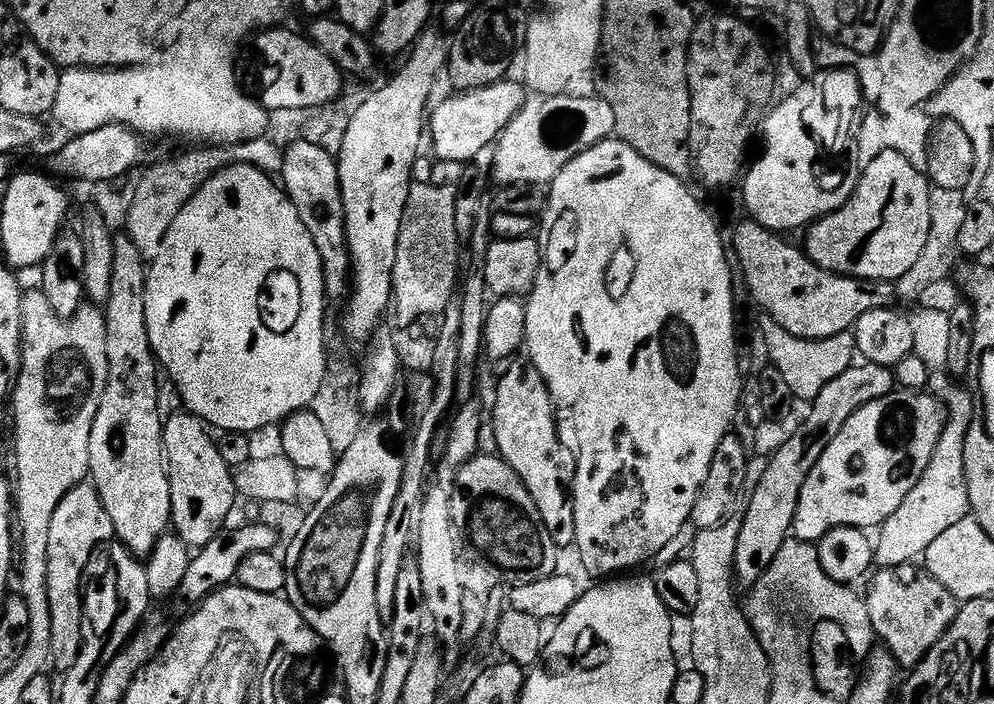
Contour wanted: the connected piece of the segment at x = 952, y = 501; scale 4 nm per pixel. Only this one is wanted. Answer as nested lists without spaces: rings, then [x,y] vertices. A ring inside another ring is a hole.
[[[935,449],[934,458],[930,458],[930,466],[926,466],[918,486],[906,494],[906,502],[902,502],[902,506],[898,506],[898,510],[894,510],[894,514],[890,514],[888,521],[879,529],[880,537],[874,540],[875,567],[893,568],[917,561],[938,534],[946,534],[950,526],[962,522],[969,515],[964,457],[960,452],[944,452],[944,456],[940,456]]]

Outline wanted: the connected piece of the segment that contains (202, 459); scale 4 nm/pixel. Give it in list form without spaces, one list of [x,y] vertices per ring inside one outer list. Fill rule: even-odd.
[[[191,414],[183,415],[176,421],[164,420],[172,526],[185,544],[203,546],[225,529],[234,504],[238,502],[238,495],[232,468],[221,456],[217,441],[208,434],[204,421]]]

